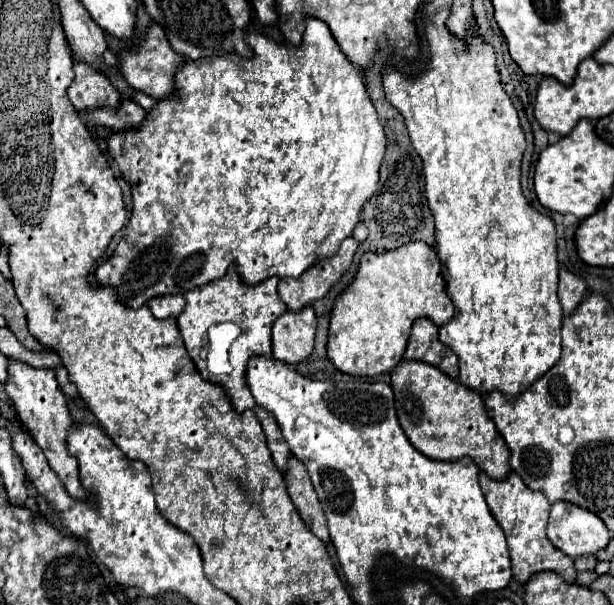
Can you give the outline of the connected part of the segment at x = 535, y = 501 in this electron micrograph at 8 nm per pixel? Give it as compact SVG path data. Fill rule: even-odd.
M480 473L480 487L484 491L484 497L486 497L486 503L492 511L492 515L496 517L496 521L500 523L500 527L506 533L514 579L518 583L526 585L528 579L536 573L556 571L568 583L574 583L576 581L574 561L570 557L566 557L564 553L560 553L546 537L546 523L548 523L548 515L550 515L552 505L544 497L544 493L528 489L516 473L510 473L508 479L504 479L504 481L494 481L486 473Z

